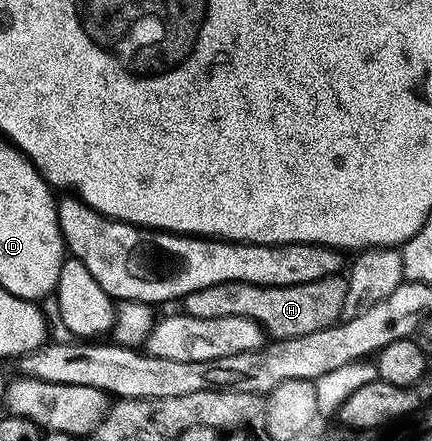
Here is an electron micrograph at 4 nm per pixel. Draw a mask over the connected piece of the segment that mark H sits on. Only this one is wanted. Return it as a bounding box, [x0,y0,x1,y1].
[180,275,348,341]

